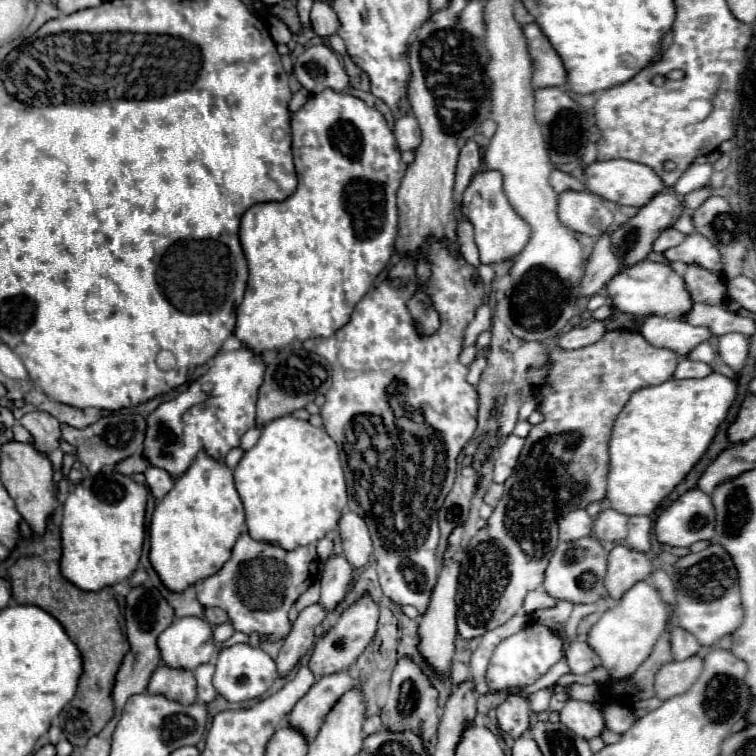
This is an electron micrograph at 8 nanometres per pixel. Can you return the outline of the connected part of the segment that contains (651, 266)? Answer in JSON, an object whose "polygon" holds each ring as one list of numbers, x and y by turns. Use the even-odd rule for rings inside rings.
{"polygon":[[642,261,634,265,632,269,626,269,618,273,612,281,606,285,610,299,614,301,612,305,628,315,644,317,644,315,672,315,674,319,682,319,694,305,686,285,684,277,678,275,670,265,666,263,652,263,652,261]]}

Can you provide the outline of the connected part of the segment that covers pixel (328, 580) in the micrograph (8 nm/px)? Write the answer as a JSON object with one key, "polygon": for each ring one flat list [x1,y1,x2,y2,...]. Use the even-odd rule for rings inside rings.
{"polygon":[[334,553,324,565,324,573,320,579,322,593,320,593,318,605,326,613,334,611,336,605,344,599,350,581,352,581,352,565,346,561,342,553]]}

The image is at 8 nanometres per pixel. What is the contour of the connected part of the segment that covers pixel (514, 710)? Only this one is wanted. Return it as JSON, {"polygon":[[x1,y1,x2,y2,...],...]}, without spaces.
{"polygon":[[510,695,504,703,496,707,496,719,504,733,518,739,522,733,528,731,528,717,530,717,530,703,526,697]]}

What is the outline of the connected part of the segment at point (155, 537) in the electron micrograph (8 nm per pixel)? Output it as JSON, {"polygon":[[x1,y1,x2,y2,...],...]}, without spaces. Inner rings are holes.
{"polygon":[[200,451,190,469,176,479,172,491,156,505,152,513,150,563,170,591,184,591,188,585,194,585,220,571,220,567,228,561,232,547,242,531,244,531,244,507,234,487,232,469,228,469,224,461,216,461,208,453]]}

